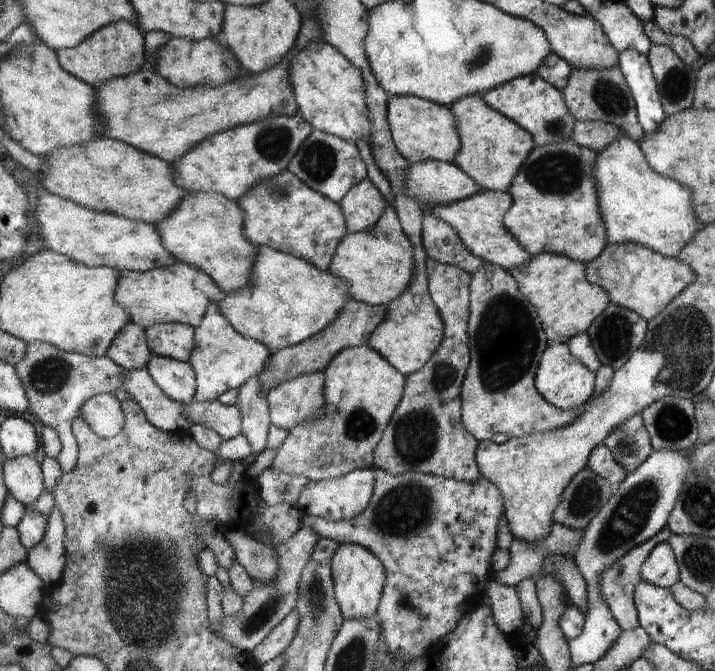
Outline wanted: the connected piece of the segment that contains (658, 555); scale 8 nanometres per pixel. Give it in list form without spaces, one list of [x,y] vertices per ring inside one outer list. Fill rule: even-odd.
[[[660,542],[650,552],[641,569],[641,578],[655,586],[670,589],[680,579],[678,558],[667,542]]]

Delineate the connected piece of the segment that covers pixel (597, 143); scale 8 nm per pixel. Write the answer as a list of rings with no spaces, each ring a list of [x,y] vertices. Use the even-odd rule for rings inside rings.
[[[576,121],[574,134],[571,137],[579,146],[587,147],[598,154],[605,150],[616,138],[624,137],[613,125],[593,121]]]

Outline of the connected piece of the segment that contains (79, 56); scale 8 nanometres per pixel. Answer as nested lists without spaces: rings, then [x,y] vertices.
[[[122,20],[96,32],[80,47],[61,49],[58,56],[64,69],[100,89],[104,82],[138,73],[146,67],[145,35],[132,22]]]

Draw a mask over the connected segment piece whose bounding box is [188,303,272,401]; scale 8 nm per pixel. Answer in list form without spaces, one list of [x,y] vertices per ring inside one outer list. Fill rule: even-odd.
[[[216,303],[210,305],[204,320],[195,329],[195,347],[188,362],[191,368],[195,370],[195,376],[198,378],[198,390],[195,392],[194,399],[196,401],[217,401],[227,391],[240,389],[266,368],[268,359],[272,355],[271,350],[263,342],[248,339],[238,332],[231,322],[227,320],[226,316],[224,316],[223,309]]]

